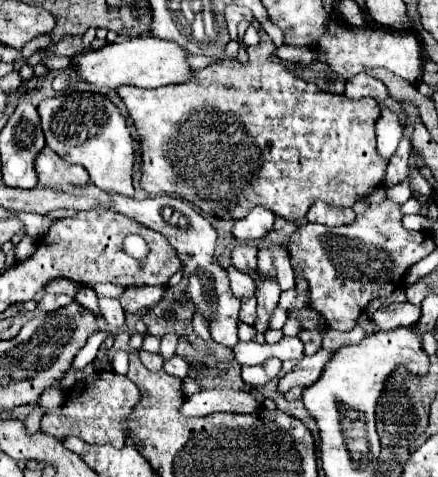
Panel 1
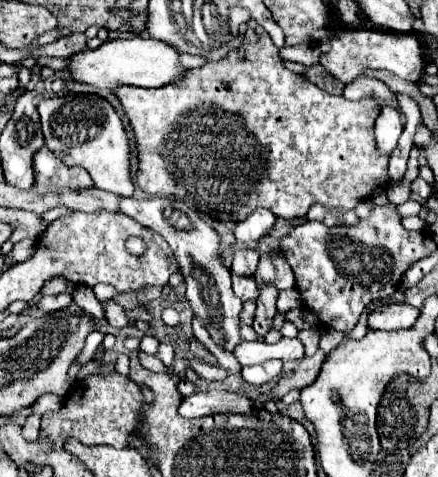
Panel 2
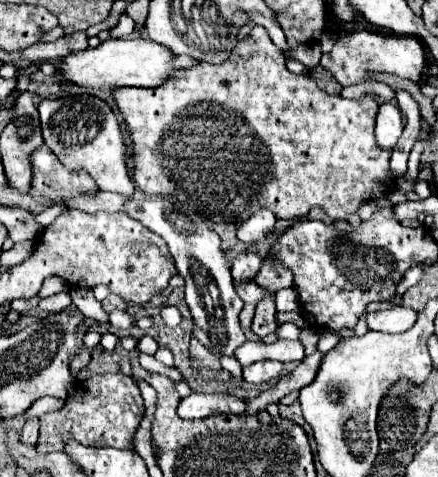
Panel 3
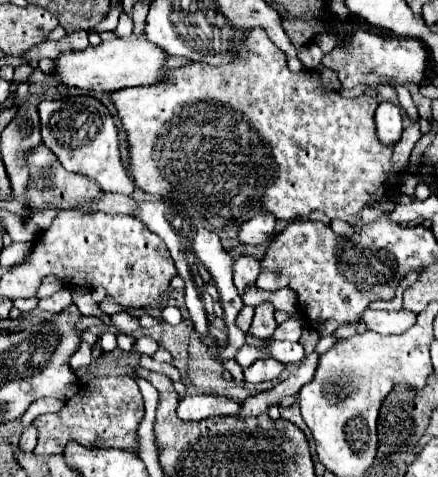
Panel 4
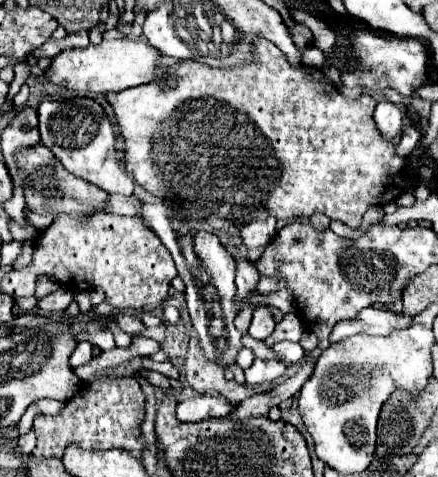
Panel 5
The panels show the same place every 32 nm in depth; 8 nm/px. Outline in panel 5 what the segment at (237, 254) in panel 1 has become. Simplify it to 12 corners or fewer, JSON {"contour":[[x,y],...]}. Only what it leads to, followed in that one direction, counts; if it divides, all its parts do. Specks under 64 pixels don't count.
{"contour":[[256,262],[236,264],[236,296],[244,298],[256,290],[260,274]]}

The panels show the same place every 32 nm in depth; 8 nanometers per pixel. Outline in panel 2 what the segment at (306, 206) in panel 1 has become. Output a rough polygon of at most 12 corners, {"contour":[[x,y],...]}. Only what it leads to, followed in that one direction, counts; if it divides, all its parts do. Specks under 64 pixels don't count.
{"contour":[[264,28],[116,88],[138,186],[216,220],[352,210],[380,106],[290,72]]}

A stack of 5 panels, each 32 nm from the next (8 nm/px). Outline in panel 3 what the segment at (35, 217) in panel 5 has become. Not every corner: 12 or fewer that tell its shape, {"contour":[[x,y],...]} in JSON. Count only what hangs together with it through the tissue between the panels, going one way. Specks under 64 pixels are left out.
{"contour":[[56,204],[36,215],[36,221],[48,227],[68,208]]}

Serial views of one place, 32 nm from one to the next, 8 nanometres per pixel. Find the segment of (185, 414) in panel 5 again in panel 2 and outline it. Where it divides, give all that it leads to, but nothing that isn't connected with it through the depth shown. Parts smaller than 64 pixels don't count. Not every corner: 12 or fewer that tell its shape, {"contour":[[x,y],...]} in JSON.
{"contour":[[232,390],[184,398],[178,412],[202,418],[218,412],[252,414],[252,400]]}

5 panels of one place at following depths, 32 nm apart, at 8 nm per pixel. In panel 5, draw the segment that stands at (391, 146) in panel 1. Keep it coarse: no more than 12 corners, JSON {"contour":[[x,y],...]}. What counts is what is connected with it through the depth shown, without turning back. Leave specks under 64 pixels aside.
{"contour":[[388,100],[378,102],[374,120],[392,140],[402,132],[402,112]]}

